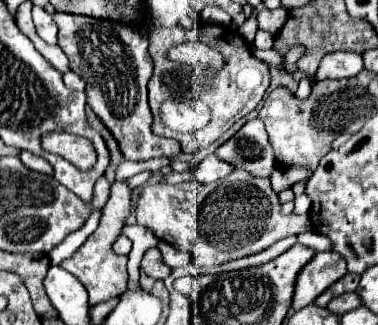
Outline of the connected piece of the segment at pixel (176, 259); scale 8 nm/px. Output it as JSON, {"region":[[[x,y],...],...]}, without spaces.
{"region":[[[158,242],[158,250],[162,252],[164,256],[164,262],[170,266],[170,268],[178,268],[178,266],[186,266],[190,260],[184,252],[176,250],[174,246],[170,246],[168,242]]]}

